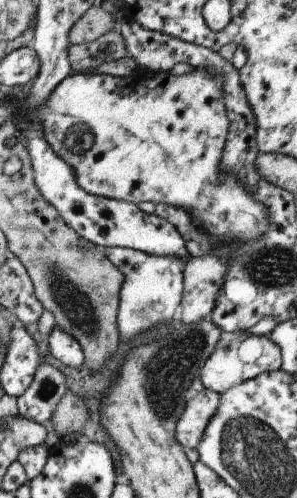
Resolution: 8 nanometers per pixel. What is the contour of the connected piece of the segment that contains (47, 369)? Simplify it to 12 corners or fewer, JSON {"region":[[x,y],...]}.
{"region":[[45,361],[16,398],[19,415],[47,424],[67,390]]}

